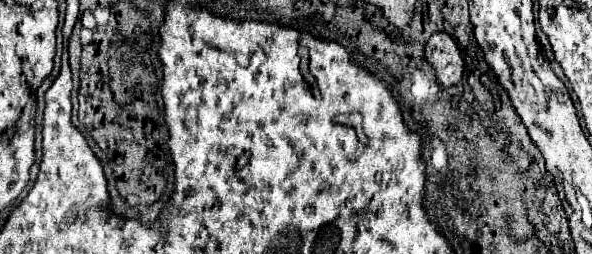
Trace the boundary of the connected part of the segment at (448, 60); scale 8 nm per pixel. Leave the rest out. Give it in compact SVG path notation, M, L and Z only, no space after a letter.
M437 32L425 45L425 60L435 70L437 84L451 88L461 82L465 64L455 40L445 32Z

